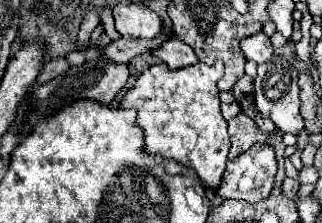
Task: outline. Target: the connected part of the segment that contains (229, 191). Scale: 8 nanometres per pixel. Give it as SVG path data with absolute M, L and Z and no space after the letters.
M255 143L235 161L227 161L227 169L215 193L223 201L265 201L265 197L269 197L269 193L273 191L275 173L275 149L269 143Z

